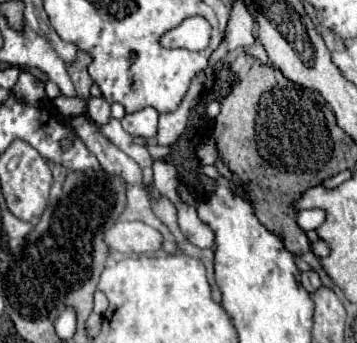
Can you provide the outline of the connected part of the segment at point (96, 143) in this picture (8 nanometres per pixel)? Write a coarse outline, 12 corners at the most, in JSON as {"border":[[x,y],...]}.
{"border":[[86,115],[72,129],[98,157],[100,167],[128,185],[142,183],[142,169],[104,137]]}

